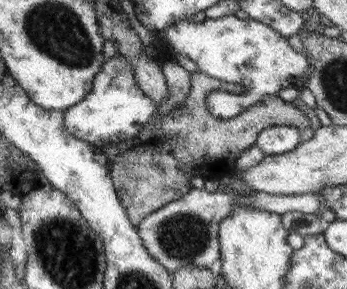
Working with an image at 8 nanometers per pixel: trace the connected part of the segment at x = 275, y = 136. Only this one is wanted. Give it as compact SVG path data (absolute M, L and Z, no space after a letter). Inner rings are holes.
M272 125L257 136L257 147L266 155L279 155L293 151L301 143L297 128L287 125Z

